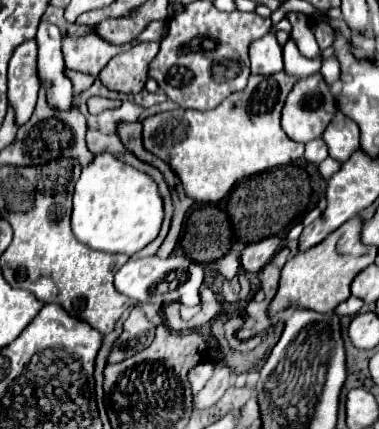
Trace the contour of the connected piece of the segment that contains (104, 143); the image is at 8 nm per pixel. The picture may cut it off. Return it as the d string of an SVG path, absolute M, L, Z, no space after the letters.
M88 129L86 143L88 143L90 151L108 151L108 149L114 147L114 155L116 157L122 155L122 153L126 153L126 149L122 147L122 143L120 143L120 139L116 135L102 135L96 129Z

